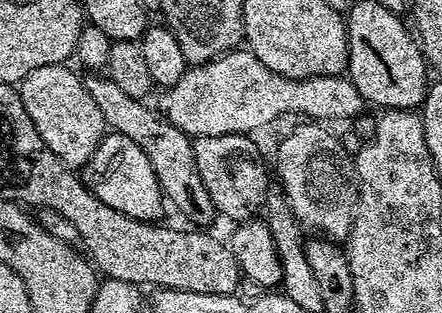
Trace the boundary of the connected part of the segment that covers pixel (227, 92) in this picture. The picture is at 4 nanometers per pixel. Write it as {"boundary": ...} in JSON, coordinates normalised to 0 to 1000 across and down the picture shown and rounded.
{"boundary":[[[561,157],[514,163],[477,201],[432,211],[416,233],[416,246],[398,259],[398,272],[373,281],[364,300],[364,364],[389,399],[398,399],[398,412],[432,438],[493,428],[557,431],[624,390],[636,367],[683,367],[674,374],[690,374],[701,387],[740,387],[738,380],[799,387],[824,355],[824,319],[814,310],[805,272],[796,272],[796,259],[781,236],[654,252],[615,233],[615,220],[606,220],[606,208],[597,208],[597,195],[581,188]]]}

